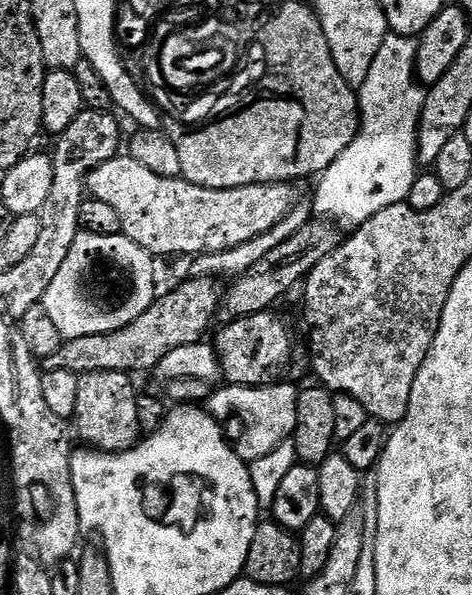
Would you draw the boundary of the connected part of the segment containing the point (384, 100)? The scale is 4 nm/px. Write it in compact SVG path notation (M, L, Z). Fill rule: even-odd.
M390 33L358 87L359 131L334 161L319 176L312 205L319 218L359 227L378 211L403 204L416 183L418 154L417 127L427 94L415 80L417 40Z

